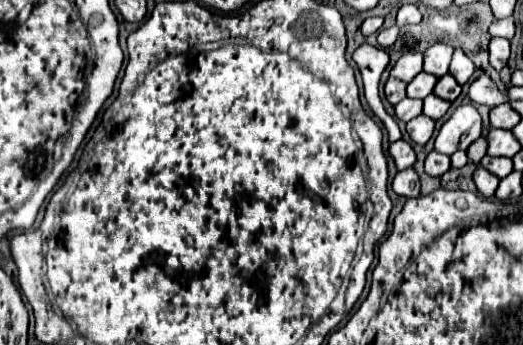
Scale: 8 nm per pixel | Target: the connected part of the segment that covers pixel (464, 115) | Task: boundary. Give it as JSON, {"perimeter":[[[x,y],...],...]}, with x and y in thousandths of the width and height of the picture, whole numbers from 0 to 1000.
{"perimeter":[[[878,307],[859,348],[847,354],[832,400],[832,435],[843,446],[870,446],[920,394],[920,336],[904,307]]]}

